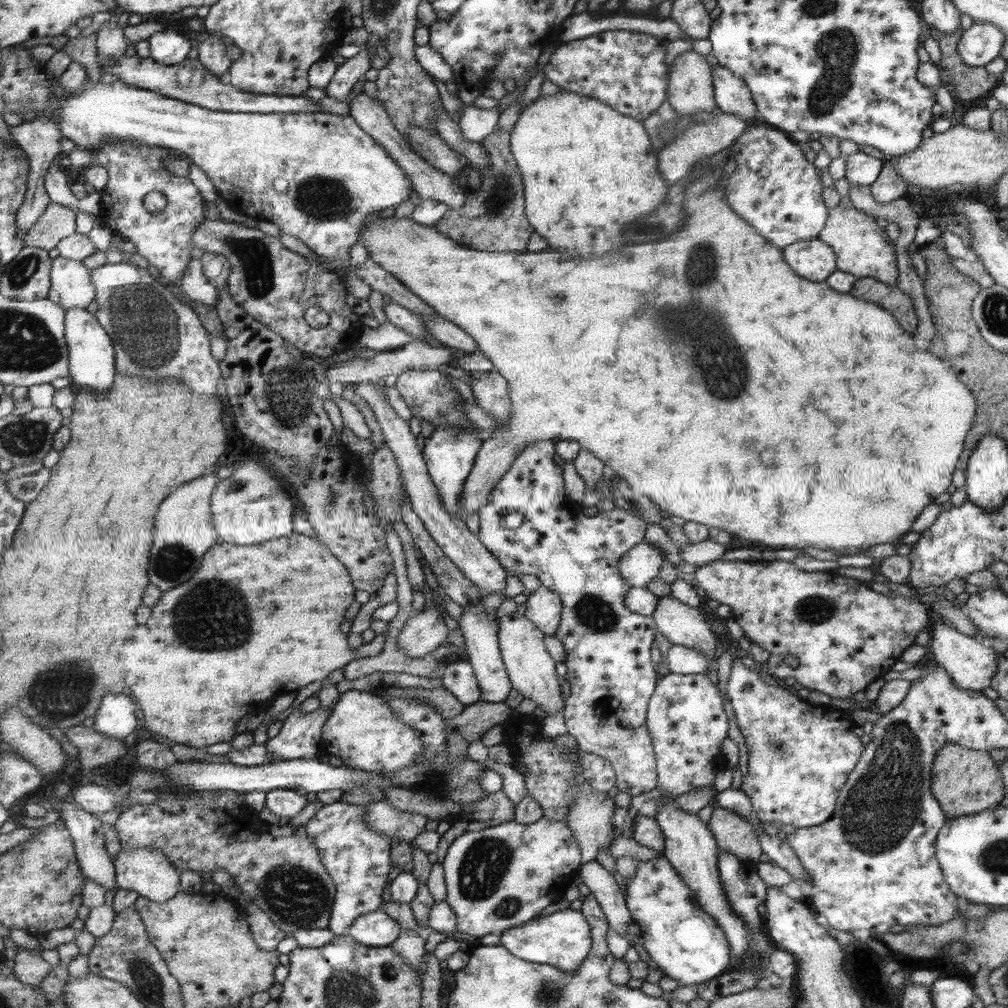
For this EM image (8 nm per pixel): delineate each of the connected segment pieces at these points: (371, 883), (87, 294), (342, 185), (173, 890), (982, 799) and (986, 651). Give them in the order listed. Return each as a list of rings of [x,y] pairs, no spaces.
[[[335,801],[321,807],[304,828],[309,841],[314,842],[321,854],[321,861],[336,883],[337,894],[333,904],[332,916],[327,929],[336,937],[348,934],[353,922],[383,906],[382,892],[386,876],[392,868],[390,860],[390,838],[370,831],[366,827],[365,807],[362,805],[344,804]]]
[[[60,257],[54,262],[53,287],[49,298],[61,304],[66,310],[71,308],[95,308],[97,304],[97,288],[93,283],[92,272],[80,260]]]
[[[100,81],[95,85],[88,83],[80,94],[75,94],[70,98],[63,98],[61,104],[55,108],[57,110],[57,121],[61,124],[66,138],[78,144],[80,149],[90,149],[98,151],[103,144],[110,139],[130,139],[140,141],[146,146],[166,147],[181,154],[182,158],[189,159],[199,166],[213,182],[219,197],[226,200],[230,209],[234,212],[252,217],[253,219],[272,222],[284,235],[290,235],[301,240],[316,256],[327,265],[327,267],[348,267],[350,263],[350,248],[360,240],[360,231],[366,222],[366,218],[374,212],[381,212],[386,208],[402,206],[402,203],[410,200],[410,194],[414,188],[411,178],[403,171],[382,145],[378,144],[361,125],[350,115],[337,115],[323,111],[313,113],[237,113],[234,111],[210,110],[206,107],[196,106],[194,103],[182,102],[181,99],[167,97],[158,94],[157,91],[144,90],[141,87],[128,86],[125,82],[118,81],[113,84],[103,84]]]
[[[130,848],[123,850],[117,866],[117,884],[120,888],[137,892],[154,902],[168,902],[180,892],[180,874],[176,867],[159,850],[153,848]]]
[[[947,744],[942,746],[942,750],[938,750],[938,758],[934,758],[933,763],[934,794],[938,794],[937,801],[942,802],[942,810],[948,820],[994,810],[1005,797],[1005,783],[1000,765],[989,752],[976,752],[958,744]]]
[[[945,620],[933,623],[930,650],[927,646],[915,643],[904,650],[902,660],[908,663],[916,663],[927,653],[934,655],[934,662],[937,662],[944,670],[948,670],[950,679],[954,680],[954,687],[958,687],[960,690],[982,691],[990,687],[990,680],[996,674],[998,653],[978,638],[975,639],[962,634]]]

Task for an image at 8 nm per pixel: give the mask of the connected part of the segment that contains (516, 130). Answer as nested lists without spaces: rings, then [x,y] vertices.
[[[560,89],[553,95],[542,96],[540,94],[534,102],[523,107],[515,123],[515,127],[511,131],[510,140],[512,142],[513,157],[517,159],[517,166],[520,168],[521,177],[523,179],[526,178],[524,180],[526,186],[525,212],[534,231],[539,235],[542,234],[553,249],[556,248],[556,250],[562,250],[562,252],[568,252],[568,254],[602,254],[602,252],[610,252],[612,248],[624,246],[618,230],[626,222],[634,222],[634,218],[642,218],[648,212],[652,213],[654,210],[658,210],[658,206],[662,206],[662,202],[664,202],[664,198],[666,198],[668,193],[665,178],[662,178],[658,172],[658,151],[652,146],[651,137],[647,133],[642,120],[630,118],[628,115],[615,111],[613,107],[603,103],[600,99],[590,98],[585,94],[574,91]]]

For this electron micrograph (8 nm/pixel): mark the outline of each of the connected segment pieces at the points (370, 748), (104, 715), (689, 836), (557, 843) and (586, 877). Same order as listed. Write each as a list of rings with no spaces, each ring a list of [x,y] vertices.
[[[348,690],[339,697],[338,703],[332,708],[331,715],[322,728],[321,752],[323,756],[334,755],[340,758],[350,768],[367,772],[394,772],[405,766],[416,764],[422,754],[422,743],[416,739],[412,727],[398,721],[392,713],[392,706],[384,698],[373,692]]]
[[[110,694],[104,697],[102,709],[95,717],[95,728],[98,732],[114,739],[123,739],[136,732],[138,718],[136,706],[126,694]]]
[[[662,792],[659,800],[661,805],[657,808],[658,814],[656,814],[655,820],[665,837],[665,849],[662,854],[673,864],[683,881],[693,890],[695,899],[702,908],[719,922],[721,929],[727,934],[732,952],[731,969],[736,969],[738,965],[742,964],[742,960],[748,956],[751,936],[749,936],[743,920],[731,910],[726,898],[720,879],[721,873],[717,865],[717,861],[720,860],[720,848],[717,846],[717,839],[709,826],[704,824],[697,814],[688,814],[688,811],[675,805],[677,797]]]
[[[540,818],[534,824],[518,824],[512,820],[478,832],[466,831],[457,837],[448,848],[441,864],[447,884],[445,901],[457,916],[458,932],[476,936],[479,940],[485,934],[498,934],[505,929],[520,926],[532,918],[536,919],[540,910],[554,902],[554,894],[566,880],[570,880],[574,868],[580,868],[580,847],[566,823],[546,818]]]
[[[596,861],[582,864],[579,878],[590,889],[591,895],[598,901],[603,910],[609,930],[617,932],[628,940],[631,946],[642,943],[640,935],[633,935],[627,926],[633,922],[627,902],[620,893],[620,887],[614,877],[604,866]]]

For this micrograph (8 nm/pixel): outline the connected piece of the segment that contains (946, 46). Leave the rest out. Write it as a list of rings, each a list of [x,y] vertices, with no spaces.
[[[962,26],[952,34],[944,34],[934,27],[929,27],[929,32],[930,36],[939,44],[941,61],[938,63],[938,67],[944,73],[948,89],[953,94],[955,100],[974,100],[974,98],[980,98],[980,96],[984,96],[984,94],[988,94],[990,90],[993,90],[996,84],[999,84],[998,78],[994,74],[989,73],[988,67],[968,66],[965,62],[962,62],[960,52],[957,50],[962,33],[964,32]]]

